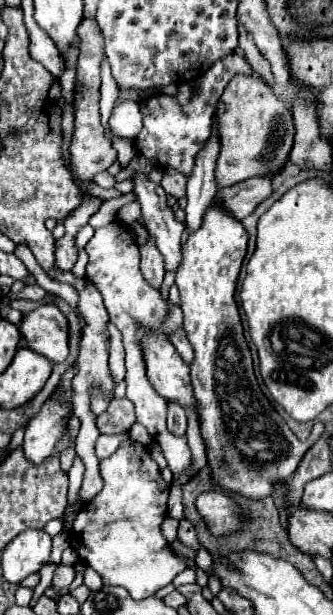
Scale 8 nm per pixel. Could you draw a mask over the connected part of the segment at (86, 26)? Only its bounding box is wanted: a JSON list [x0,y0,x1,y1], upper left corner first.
[72,18,118,182]

